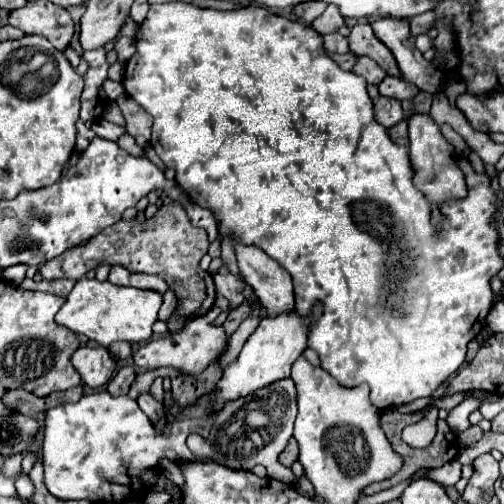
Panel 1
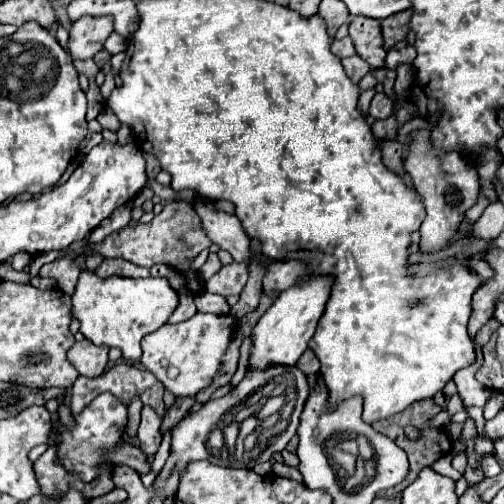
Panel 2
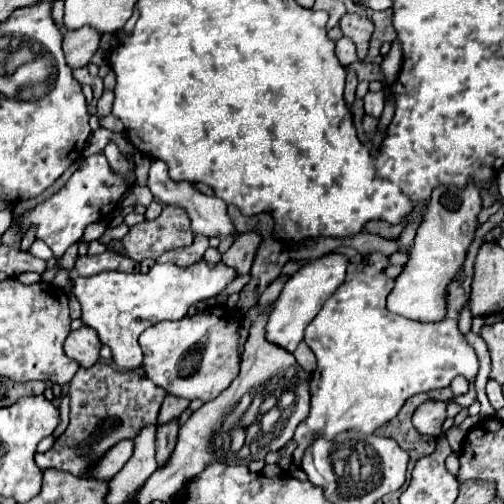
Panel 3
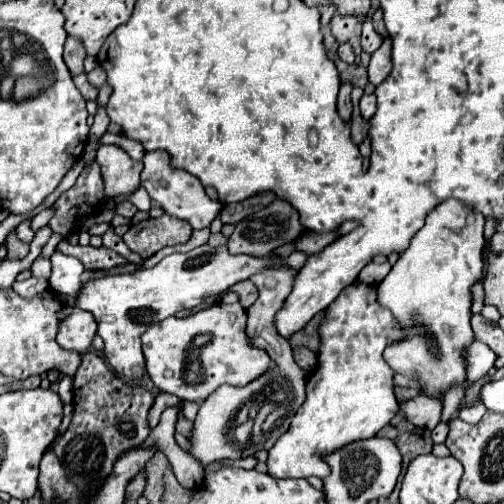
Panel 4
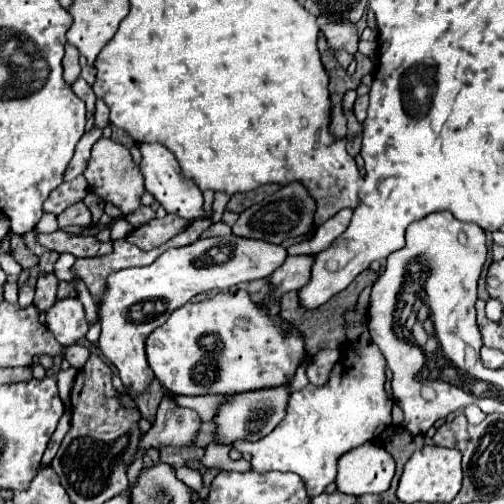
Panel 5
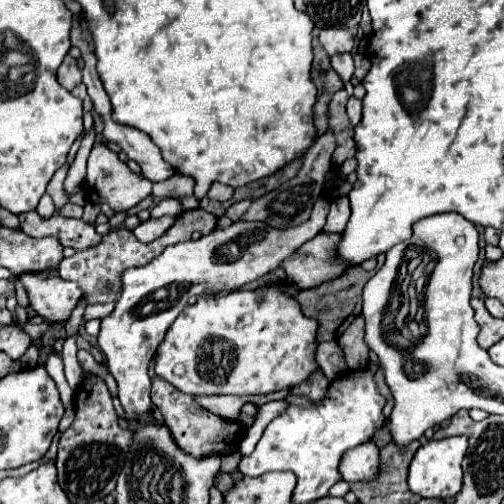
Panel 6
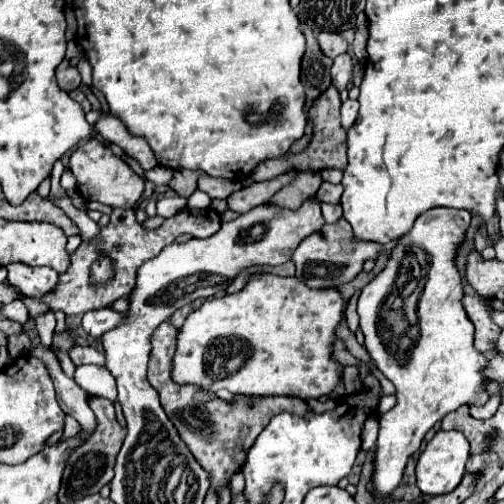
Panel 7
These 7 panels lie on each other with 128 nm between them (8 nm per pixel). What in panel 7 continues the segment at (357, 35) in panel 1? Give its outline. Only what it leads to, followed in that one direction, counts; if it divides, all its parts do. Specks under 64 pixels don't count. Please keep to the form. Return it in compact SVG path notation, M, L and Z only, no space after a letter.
M320 32L318 34L318 44L328 58L336 58L336 56L340 56L348 50L348 42L336 32Z

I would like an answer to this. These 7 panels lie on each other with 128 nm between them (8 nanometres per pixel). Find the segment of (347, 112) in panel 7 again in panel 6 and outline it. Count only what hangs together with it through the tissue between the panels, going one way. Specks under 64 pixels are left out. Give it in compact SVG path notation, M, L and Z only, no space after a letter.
M354 96L348 100L348 116L350 116L352 126L356 126L360 122L360 118L362 118L362 100L358 100Z

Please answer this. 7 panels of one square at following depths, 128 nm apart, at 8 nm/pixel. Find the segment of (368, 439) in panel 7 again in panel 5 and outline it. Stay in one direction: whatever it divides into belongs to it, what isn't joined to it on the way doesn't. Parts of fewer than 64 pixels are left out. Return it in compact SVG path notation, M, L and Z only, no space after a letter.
M370 442L340 456L334 482L338 492L350 496L380 494L390 488L394 472L396 462L390 452L382 444Z

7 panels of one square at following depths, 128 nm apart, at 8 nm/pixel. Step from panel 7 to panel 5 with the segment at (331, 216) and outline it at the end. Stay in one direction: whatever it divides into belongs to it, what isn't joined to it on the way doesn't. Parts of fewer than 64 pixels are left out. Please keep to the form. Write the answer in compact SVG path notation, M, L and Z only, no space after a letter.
M350 208L340 210L336 216L332 216L322 226L316 228L316 234L312 236L312 240L302 242L302 244L292 244L288 248L288 254L290 256L298 256L298 254L318 254L320 250L326 248L326 244L330 244L332 240L336 240L348 228L350 218L352 218L352 210Z

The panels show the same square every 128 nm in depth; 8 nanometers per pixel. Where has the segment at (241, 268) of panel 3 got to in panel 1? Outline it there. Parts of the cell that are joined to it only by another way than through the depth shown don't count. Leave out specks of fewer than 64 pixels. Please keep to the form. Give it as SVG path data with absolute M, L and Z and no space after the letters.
M214 274L214 284L216 284L216 292L220 292L230 302L228 310L238 308L244 302L244 296L242 296L244 284L234 274L226 274L226 276Z

